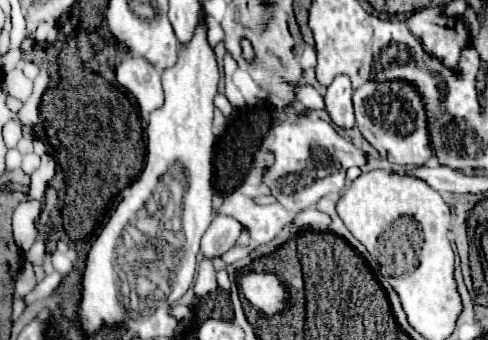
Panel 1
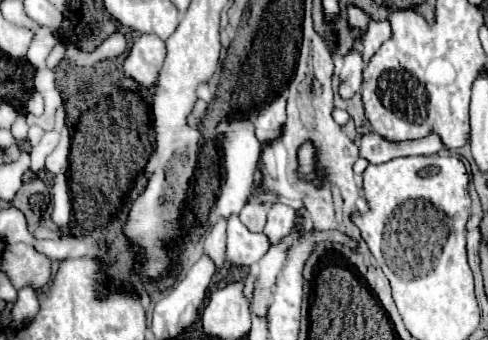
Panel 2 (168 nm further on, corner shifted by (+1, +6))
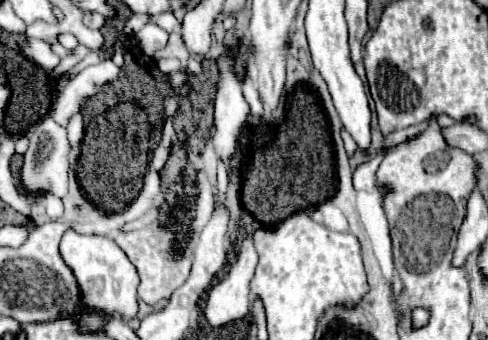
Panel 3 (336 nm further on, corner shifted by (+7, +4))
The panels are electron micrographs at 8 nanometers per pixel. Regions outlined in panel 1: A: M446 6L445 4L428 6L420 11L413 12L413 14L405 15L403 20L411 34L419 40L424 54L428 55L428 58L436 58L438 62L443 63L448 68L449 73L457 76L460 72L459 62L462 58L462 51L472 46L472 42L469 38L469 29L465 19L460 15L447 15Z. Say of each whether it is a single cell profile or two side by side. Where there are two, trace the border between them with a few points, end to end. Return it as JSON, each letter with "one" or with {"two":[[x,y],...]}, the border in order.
{"A":"one"}

